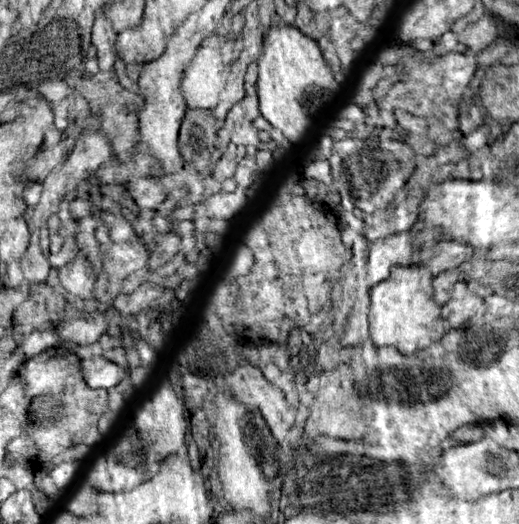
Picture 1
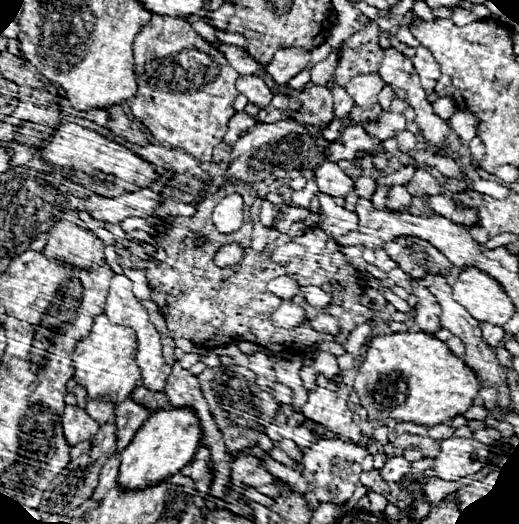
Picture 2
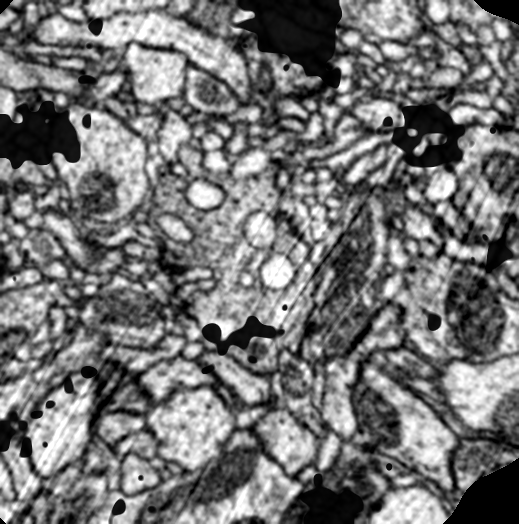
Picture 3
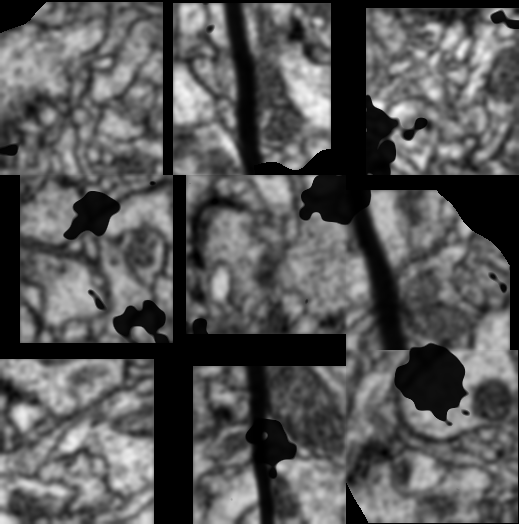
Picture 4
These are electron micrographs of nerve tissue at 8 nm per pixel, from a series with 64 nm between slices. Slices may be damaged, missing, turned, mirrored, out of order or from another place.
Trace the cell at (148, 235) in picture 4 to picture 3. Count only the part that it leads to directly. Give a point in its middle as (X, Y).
(206, 94)

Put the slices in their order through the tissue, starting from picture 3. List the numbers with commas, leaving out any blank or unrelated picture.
3, 1, 2, 4

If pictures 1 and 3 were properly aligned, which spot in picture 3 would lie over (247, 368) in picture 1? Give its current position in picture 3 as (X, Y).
(329, 351)

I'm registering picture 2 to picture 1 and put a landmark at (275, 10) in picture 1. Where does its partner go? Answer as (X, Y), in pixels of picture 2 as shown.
(483, 405)

